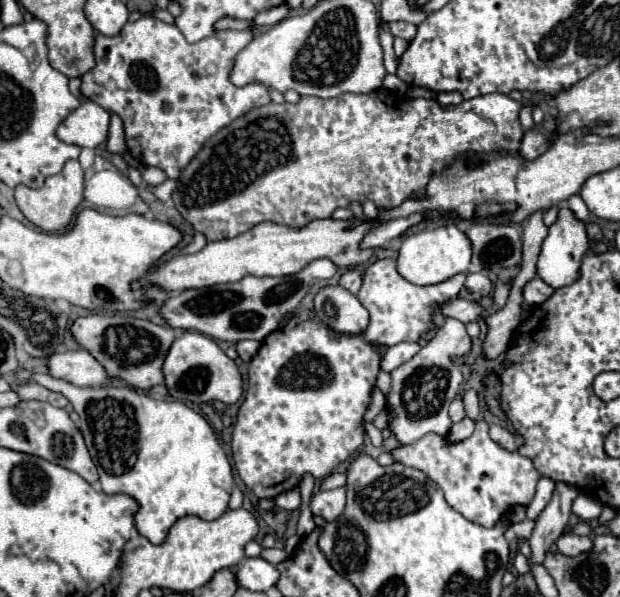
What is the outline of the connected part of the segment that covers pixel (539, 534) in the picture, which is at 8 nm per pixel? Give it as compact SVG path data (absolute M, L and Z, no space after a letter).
M556 483L556 489L552 493L550 503L536 519L536 527L530 537L530 549L532 549L532 561L542 563L546 551L550 545L562 535L562 531L568 525L568 517L572 511L572 501L578 497L578 487L568 483Z

